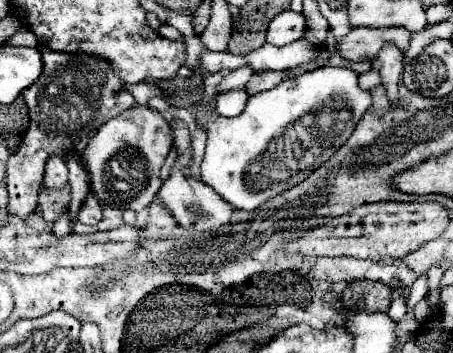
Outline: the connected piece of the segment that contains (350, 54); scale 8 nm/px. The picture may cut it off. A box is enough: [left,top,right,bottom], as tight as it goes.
[336,28,410,62]

